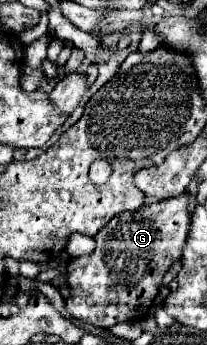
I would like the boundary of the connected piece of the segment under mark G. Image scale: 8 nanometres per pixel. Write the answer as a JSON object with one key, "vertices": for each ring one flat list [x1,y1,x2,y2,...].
{"vertices":[[188,193,112,219,112,223,94,237,94,253,76,257,68,263,66,283,70,287,70,297,64,301,66,311,74,319,100,329,110,329,116,323,140,321,146,317,148,307,158,295,164,273,182,255,188,227]]}

